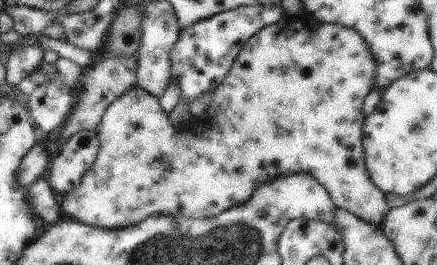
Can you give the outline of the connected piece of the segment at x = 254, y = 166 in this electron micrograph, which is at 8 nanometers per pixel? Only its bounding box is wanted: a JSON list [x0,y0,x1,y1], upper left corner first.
[59,18,390,229]

